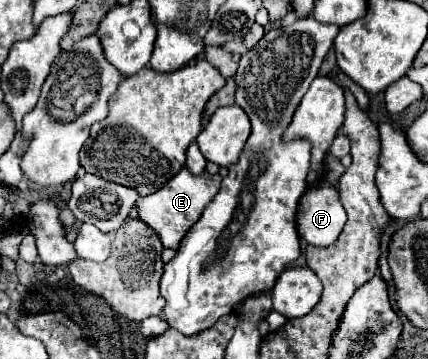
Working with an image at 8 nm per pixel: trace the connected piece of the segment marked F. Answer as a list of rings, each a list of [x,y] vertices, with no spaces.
[[[326,178],[312,184],[300,198],[296,228],[298,234],[314,246],[330,246],[346,224],[346,210],[340,204],[338,188]]]

